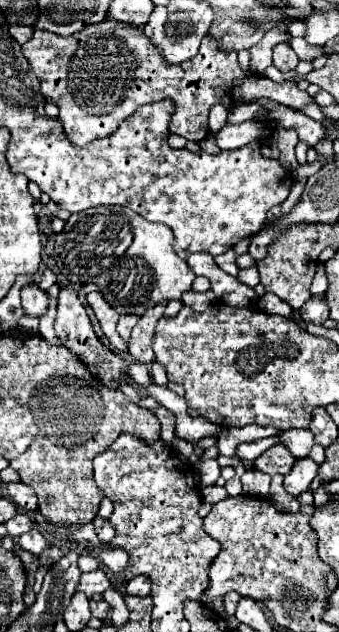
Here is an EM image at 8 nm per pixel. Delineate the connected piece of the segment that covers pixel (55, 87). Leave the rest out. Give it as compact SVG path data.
M111 19L87 25L87 29L71 37L35 29L33 39L23 45L23 53L41 81L45 99L57 103L61 111L57 119L75 145L87 145L93 139L107 137L137 107L161 99L175 101L177 111L173 113L169 129L189 141L203 141L209 135L207 117L215 103L224 103L232 110L239 103L265 97L285 107L301 109L313 101L293 81L275 83L259 73L243 71L237 61L237 51L219 49L211 35L203 37L203 45L195 57L179 65L167 65L139 27Z

